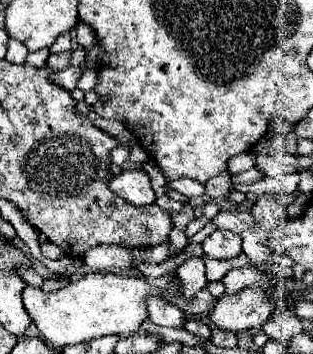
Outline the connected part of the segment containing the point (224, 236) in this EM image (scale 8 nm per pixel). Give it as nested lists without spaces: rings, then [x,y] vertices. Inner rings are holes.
[[[215,230],[201,248],[207,258],[235,258],[241,254],[241,236],[231,230]]]

